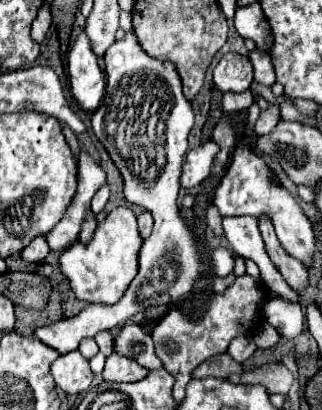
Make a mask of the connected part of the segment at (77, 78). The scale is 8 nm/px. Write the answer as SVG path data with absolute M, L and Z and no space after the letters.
M85 32L75 38L75 46L69 54L69 84L83 110L93 112L101 104L105 94L105 74L85 38Z

